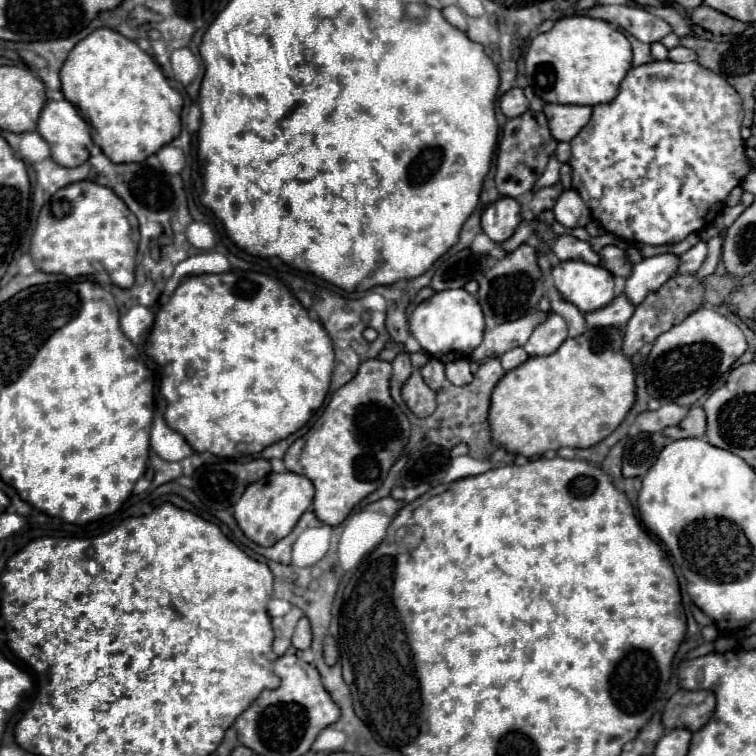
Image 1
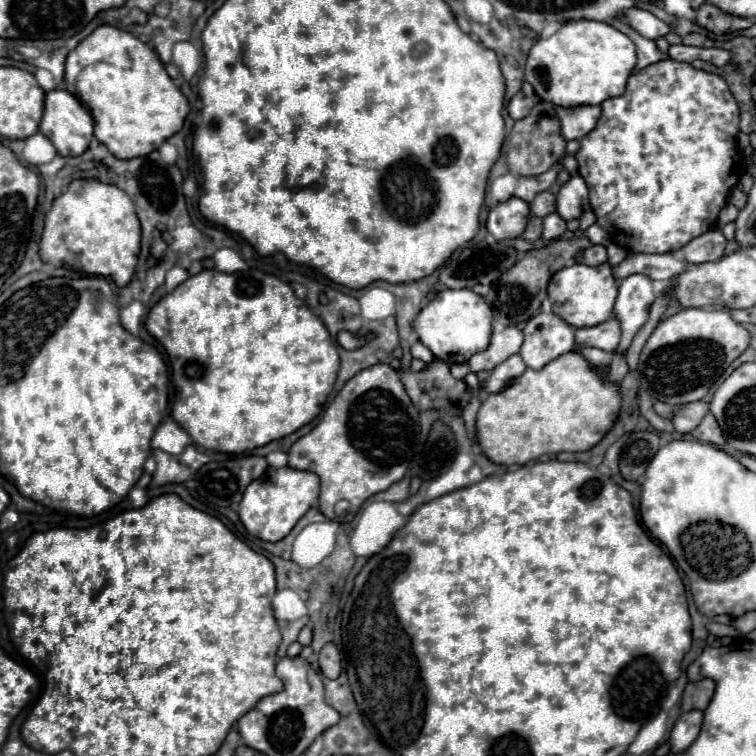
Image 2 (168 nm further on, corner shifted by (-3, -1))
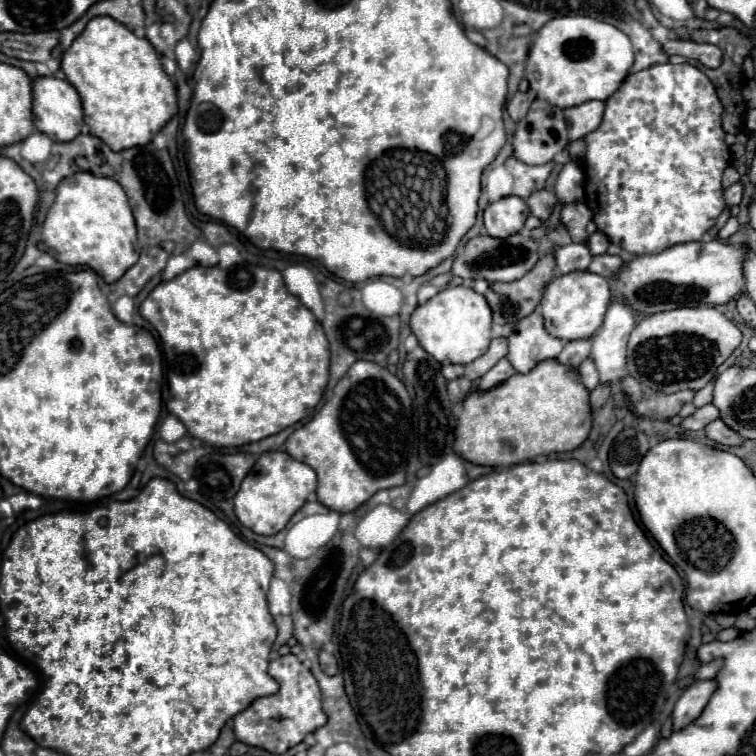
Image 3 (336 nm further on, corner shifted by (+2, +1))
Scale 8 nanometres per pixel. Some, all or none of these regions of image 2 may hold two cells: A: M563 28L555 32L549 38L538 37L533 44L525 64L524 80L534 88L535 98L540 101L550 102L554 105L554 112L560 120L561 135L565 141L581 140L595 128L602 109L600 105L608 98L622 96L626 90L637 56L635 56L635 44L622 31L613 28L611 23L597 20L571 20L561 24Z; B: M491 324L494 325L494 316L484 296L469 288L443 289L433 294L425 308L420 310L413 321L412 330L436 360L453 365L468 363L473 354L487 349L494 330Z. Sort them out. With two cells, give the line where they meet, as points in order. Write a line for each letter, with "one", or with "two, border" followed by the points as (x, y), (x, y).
A: two, border (599, 105), (584, 104), (570, 107), (556, 105), (554, 107)
B: one

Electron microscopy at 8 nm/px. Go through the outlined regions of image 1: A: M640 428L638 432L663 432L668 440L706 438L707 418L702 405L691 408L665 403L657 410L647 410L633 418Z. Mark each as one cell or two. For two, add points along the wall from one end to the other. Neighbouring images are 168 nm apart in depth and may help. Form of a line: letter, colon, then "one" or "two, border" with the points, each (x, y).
A: two, border (689, 408), (684, 418), (677, 425), (667, 426), (663, 431)

